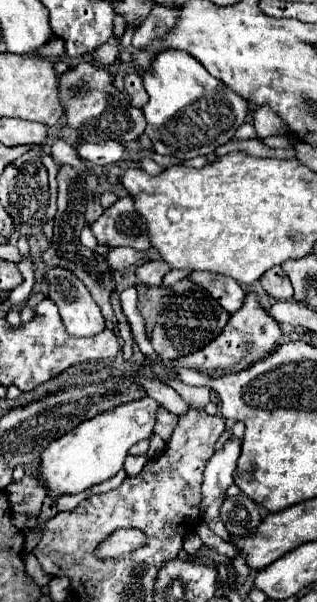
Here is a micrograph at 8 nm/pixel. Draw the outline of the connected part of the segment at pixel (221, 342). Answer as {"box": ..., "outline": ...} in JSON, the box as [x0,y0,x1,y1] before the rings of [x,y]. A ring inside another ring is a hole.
{"box":[151,292,283,384],"outline":[[[251,292],[245,296],[245,302],[243,306],[237,310],[237,314],[231,316],[229,324],[225,326],[225,330],[213,340],[209,342],[205,348],[185,356],[185,358],[177,358],[177,360],[163,360],[159,358],[157,362],[151,362],[151,368],[153,368],[153,374],[163,382],[163,384],[169,384],[169,380],[173,376],[179,376],[177,368],[191,368],[191,370],[197,370],[197,372],[203,372],[211,378],[219,378],[219,376],[225,376],[227,372],[239,372],[239,370],[245,370],[249,366],[253,366],[255,362],[263,360],[265,356],[269,356],[275,346],[279,344],[279,340],[283,338],[283,330],[279,326],[279,322],[275,322],[269,314],[265,314],[265,310],[261,308],[257,296]]]}

